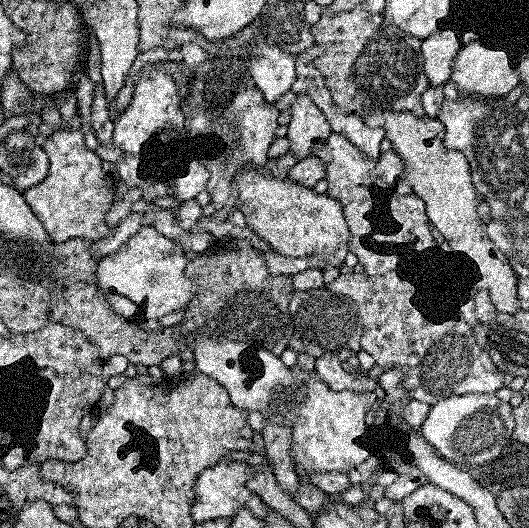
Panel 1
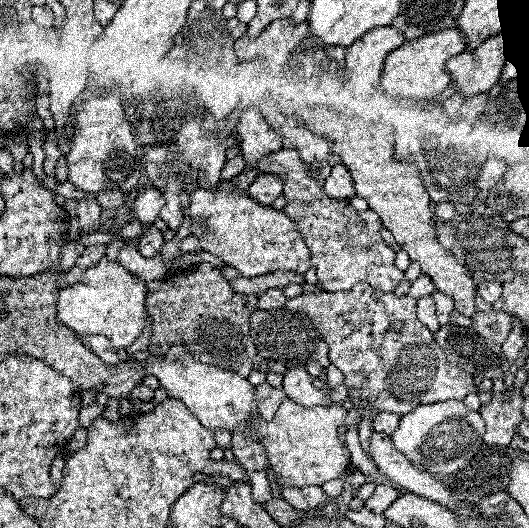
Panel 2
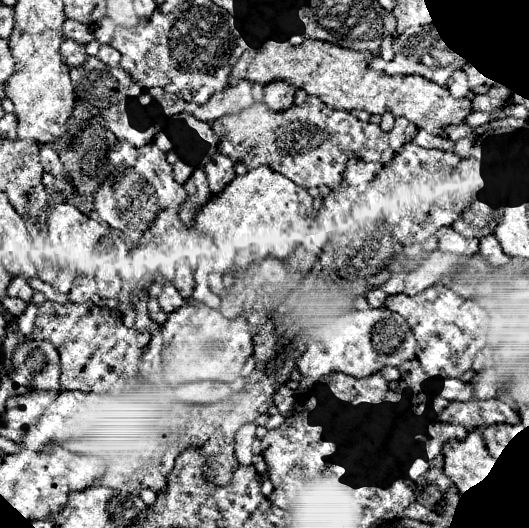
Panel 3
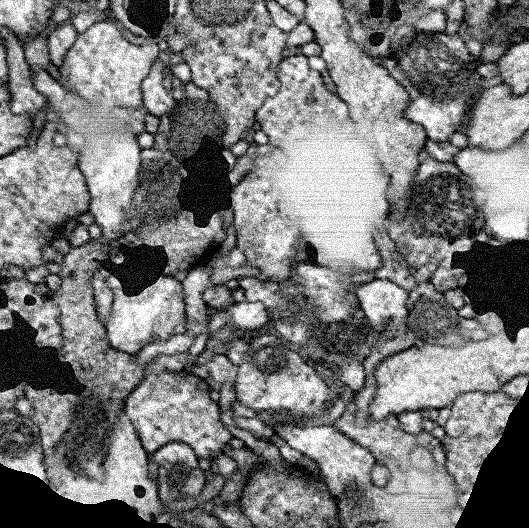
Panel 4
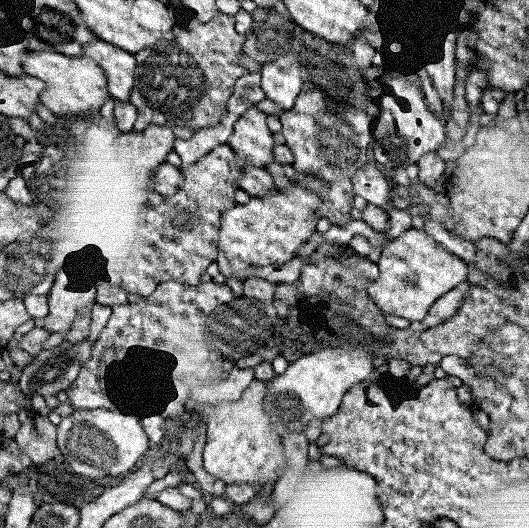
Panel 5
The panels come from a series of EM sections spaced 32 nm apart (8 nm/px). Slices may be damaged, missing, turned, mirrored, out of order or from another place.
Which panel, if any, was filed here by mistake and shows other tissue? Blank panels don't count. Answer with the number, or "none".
none

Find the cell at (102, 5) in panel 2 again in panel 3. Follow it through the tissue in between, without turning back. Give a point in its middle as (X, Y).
(5, 127)

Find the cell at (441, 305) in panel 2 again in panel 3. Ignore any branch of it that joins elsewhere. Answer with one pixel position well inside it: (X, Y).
(458, 131)

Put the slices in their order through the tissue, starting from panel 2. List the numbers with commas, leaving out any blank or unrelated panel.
2, 4, 1, 5, 3

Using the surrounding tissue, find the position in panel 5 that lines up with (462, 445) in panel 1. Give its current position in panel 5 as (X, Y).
(110, 460)

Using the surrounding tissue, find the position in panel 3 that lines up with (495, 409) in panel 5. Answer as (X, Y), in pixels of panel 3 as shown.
(251, 495)

